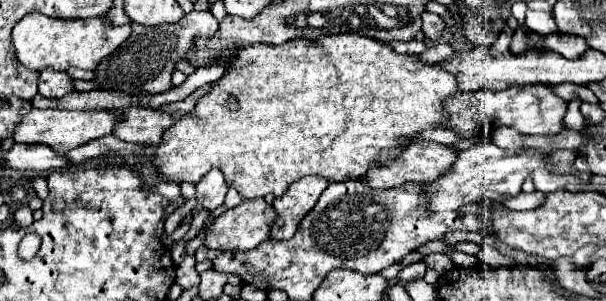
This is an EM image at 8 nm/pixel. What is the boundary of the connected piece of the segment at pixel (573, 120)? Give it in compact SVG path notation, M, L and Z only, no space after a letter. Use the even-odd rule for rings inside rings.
M575 98L568 104L563 123L569 129L577 129L584 126L584 116L579 110L581 102L579 98Z

